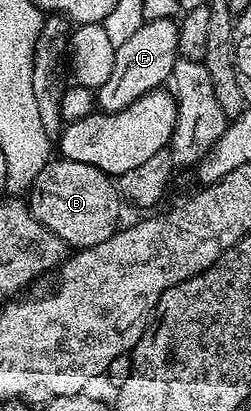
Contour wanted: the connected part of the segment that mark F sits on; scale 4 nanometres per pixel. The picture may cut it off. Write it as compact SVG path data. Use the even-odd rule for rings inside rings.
M175 19L149 20L132 35L129 40L122 42L114 54L114 70L110 78L95 89L96 103L102 113L120 112L132 102L137 102L144 94L159 89L169 83L172 67L178 59L179 23Z

